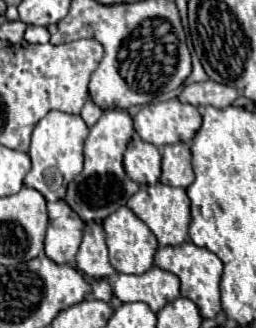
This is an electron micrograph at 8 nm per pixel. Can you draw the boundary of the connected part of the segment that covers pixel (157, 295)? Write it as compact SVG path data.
M151 267L147 273L143 275L117 275L113 279L113 293L117 299L121 299L123 303L135 303L135 301L141 301L141 303L147 303L151 307L151 311L159 311L163 305L171 303L173 299L179 297L179 277L169 273L169 271L163 271L159 267Z

